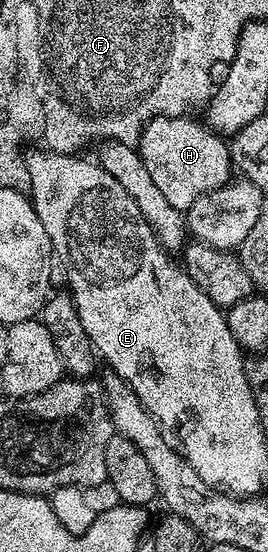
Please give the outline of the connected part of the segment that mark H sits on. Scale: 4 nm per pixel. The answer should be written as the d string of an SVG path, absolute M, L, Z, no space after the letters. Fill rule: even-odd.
M186 115L156 116L144 125L138 142L140 158L158 191L172 207L181 211L188 210L200 195L227 185L232 177L230 171L234 169L227 140L205 124L190 118Z

